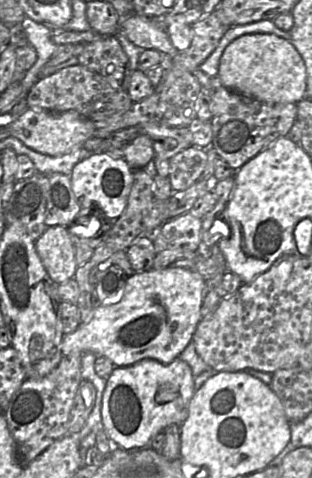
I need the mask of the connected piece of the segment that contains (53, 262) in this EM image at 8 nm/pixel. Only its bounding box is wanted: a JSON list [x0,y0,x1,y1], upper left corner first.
[35,227,77,284]

